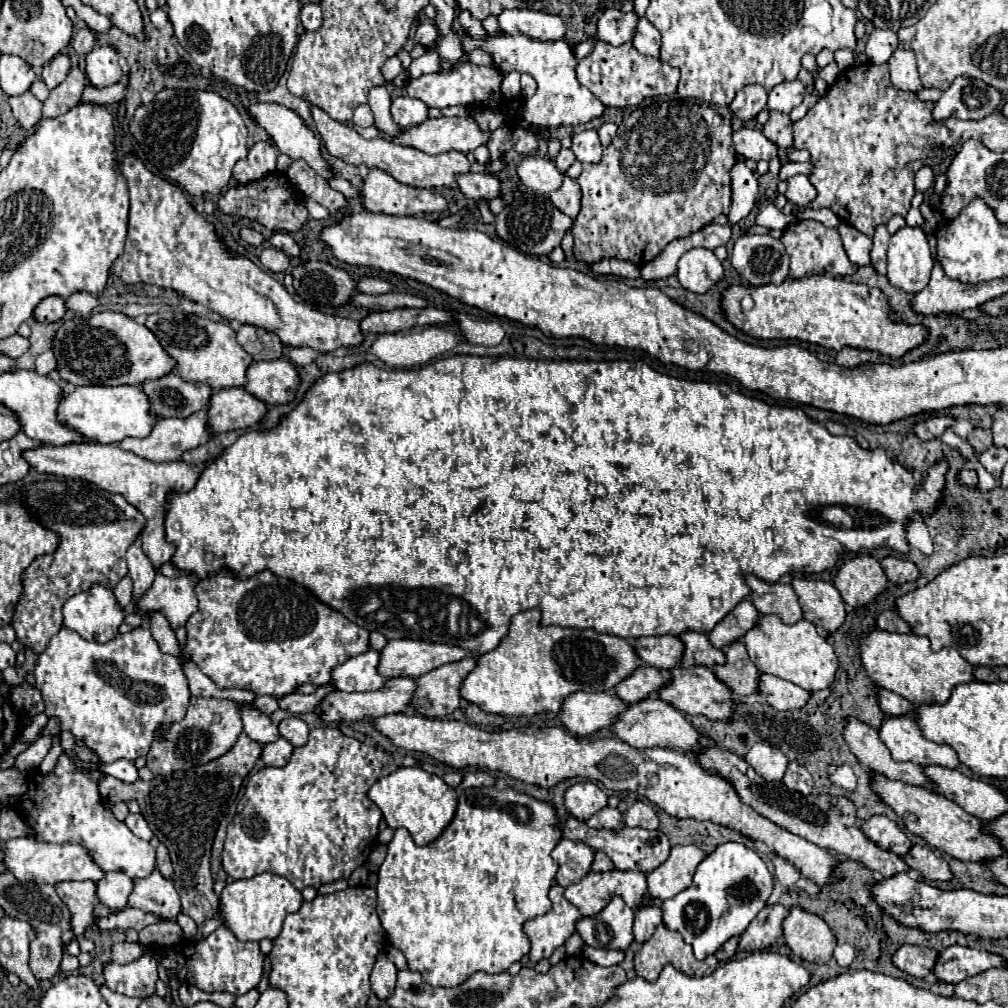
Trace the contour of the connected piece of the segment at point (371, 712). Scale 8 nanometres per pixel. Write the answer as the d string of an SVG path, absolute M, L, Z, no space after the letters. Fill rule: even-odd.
M390 678L386 680L384 688L376 690L376 692L340 692L334 690L332 694L328 694L322 704L318 706L322 720L324 722L356 722L356 720L364 720L364 718L378 718L378 716L386 716L386 714L394 714L394 712L402 712L404 708L408 708L410 700L414 698L418 688L418 682L414 678Z

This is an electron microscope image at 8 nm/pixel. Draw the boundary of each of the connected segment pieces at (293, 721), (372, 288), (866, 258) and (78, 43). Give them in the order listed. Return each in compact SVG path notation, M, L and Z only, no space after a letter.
M292 716L292 718L286 718L280 722L280 734L292 744L292 746L304 746L306 740L308 740L308 724L298 718L298 716Z
M362 278L358 282L358 292L364 294L388 294L392 290L392 284L386 280L376 280L376 278Z
M840 224L838 226L840 238L844 242L844 250L850 258L852 264L856 266L870 266L870 250L872 250L872 238L868 238L866 234L858 232L856 228L852 228L850 224Z
M82 28L82 30L80 30L76 36L74 36L72 46L74 46L74 50L76 50L80 56L86 56L88 52L92 52L94 42L96 42L94 32L92 32L90 28Z

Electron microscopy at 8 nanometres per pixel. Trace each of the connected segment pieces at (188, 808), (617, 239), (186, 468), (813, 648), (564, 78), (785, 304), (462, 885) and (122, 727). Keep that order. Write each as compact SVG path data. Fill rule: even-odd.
M240 734L230 752L204 766L186 772L178 770L170 776L156 776L150 782L136 780L134 784L126 784L112 776L104 776L98 782L98 792L106 800L138 800L142 814L148 820L148 826L170 850L170 858L174 864L172 882L182 898L182 912L190 916L198 926L220 914L220 898L214 892L214 880L210 874L210 848L214 840L212 836L216 834L216 828L228 804L238 796L244 778L254 768L260 754L262 744L250 740L246 734Z
M668 98L644 110L632 112L618 126L618 134L598 164L582 164L578 184L582 188L582 210L572 224L574 258L596 264L604 258L630 260L638 266L656 258L666 244L698 232L716 216L728 214L731 205L730 171L737 158L732 148L732 128L706 104Z
M100 442L66 444L64 448L38 446L34 450L24 452L24 458L38 472L46 472L46 474L54 474L54 476L66 476L66 478L82 478L82 480L88 480L88 482L100 486L106 492L124 496L146 518L146 528L142 532L144 554L150 558L150 562L154 566L162 566L162 564L172 560L176 546L166 542L166 528L164 528L166 500L172 492L176 492L176 494L190 492L202 474L200 466L192 466L184 460L152 462L152 460L140 458L132 452L126 452L114 444L100 444Z
M760 616L760 622L756 628L746 632L744 644L748 648L750 660L758 666L760 672L772 674L778 678L784 678L788 682L794 682L796 686L818 692L828 688L834 682L836 670L838 670L838 656L834 654L834 648L822 638L814 624L808 620L800 620L796 624L786 624L778 616Z
M460 32L464 50L472 50L474 46L480 46L490 56L494 56L494 66L500 68L500 72L528 72L538 82L540 98L536 100L536 106L524 106L524 120L538 128L556 128L556 126L576 126L586 124L594 118L600 118L606 110L606 106L576 80L576 64L578 60L572 56L570 46L564 40L528 40L528 36L488 36L488 40L474 40L468 32Z
M820 274L798 280L786 278L778 286L728 286L722 292L722 310L734 328L758 340L802 340L830 350L852 346L862 350L878 350L880 354L892 358L900 358L904 352L924 342L924 328L890 320L888 300L878 288L872 292L864 284ZM744 296L754 298L754 308L748 312L740 306Z
M466 788L458 792L458 808L456 814L452 818L452 822L446 826L446 830L430 844L426 846L416 846L412 836L408 834L406 828L398 828L392 842L388 844L388 856L384 860L384 864L378 870L378 916L382 920L382 926L388 934L388 940L392 946L400 948L402 954L408 960L408 968L412 972L420 972L422 978L430 984L430 986L460 986L464 980L468 980L474 972L482 970L488 974L500 974L506 972L514 962L518 962L522 956L526 956L530 952L530 938L524 932L524 922L536 918L538 914L544 914L552 908L552 902L548 898L550 886L556 878L558 872L558 864L552 860L550 852L556 848L556 844L562 840L562 828L560 828L560 818L556 808L550 802L544 800L536 800L528 794L516 792L512 788L508 790L498 790L498 788Z
M148 626L134 628L128 634L118 634L106 644L84 640L76 632L62 628L40 654L34 674L36 688L44 698L46 716L58 718L60 728L72 732L76 740L82 740L82 744L92 750L102 764L120 758L134 762L138 756L146 756L152 742L160 740L162 726L180 722L186 716L190 702L190 688L182 670L182 662L176 660L176 656L168 656L158 650Z

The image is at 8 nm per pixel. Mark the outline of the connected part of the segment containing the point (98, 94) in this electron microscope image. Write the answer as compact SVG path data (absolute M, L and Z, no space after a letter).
M124 70L124 76L118 84L106 86L106 88L94 88L94 86L86 86L84 94L82 94L82 102L90 102L90 104L122 104L122 100L126 98L128 92L128 80L130 80L130 70Z

